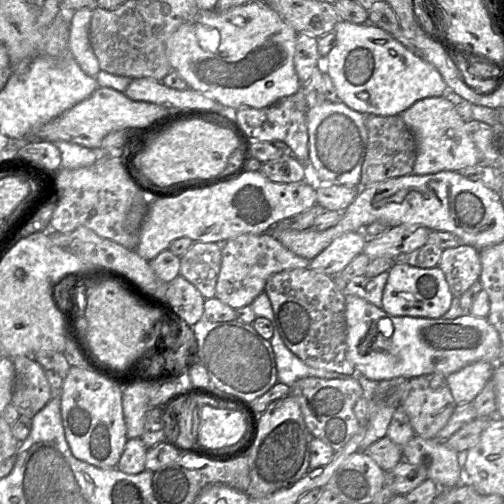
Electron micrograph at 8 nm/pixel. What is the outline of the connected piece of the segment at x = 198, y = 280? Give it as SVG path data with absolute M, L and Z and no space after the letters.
M195 242L180 258L180 275L193 284L205 299L214 298L222 262L222 244Z

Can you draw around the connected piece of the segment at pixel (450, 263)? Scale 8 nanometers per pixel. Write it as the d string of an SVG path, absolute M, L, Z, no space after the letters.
M470 245L446 248L437 266L443 271L453 297L460 298L479 281L480 251Z

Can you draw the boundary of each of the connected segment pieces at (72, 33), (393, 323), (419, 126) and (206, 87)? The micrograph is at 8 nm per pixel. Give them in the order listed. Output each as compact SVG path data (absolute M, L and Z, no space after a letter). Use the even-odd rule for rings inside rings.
M94 7L75 11L69 29L69 49L82 69L90 76L96 77L101 71L89 40L89 28Z
M345 296L347 358L355 367L358 377L363 376L369 380L383 381L398 377L410 379L434 373L447 376L473 362L497 363L499 361L501 350L499 333L487 318L470 314L464 314L455 319L392 316L361 297ZM363 339L364 341L368 340L366 353L360 353L358 349Z
M444 96L429 97L415 102L400 114L405 124L413 132L417 143L417 156L413 167L416 175L426 175L440 171L456 171L477 165L481 162L478 149L472 138L465 130L466 121L462 119L455 105Z
M250 2L224 12L200 11L169 38L167 57L173 71L178 72L188 87L206 97L233 109L265 108L301 88L294 65L297 35L266 2Z

